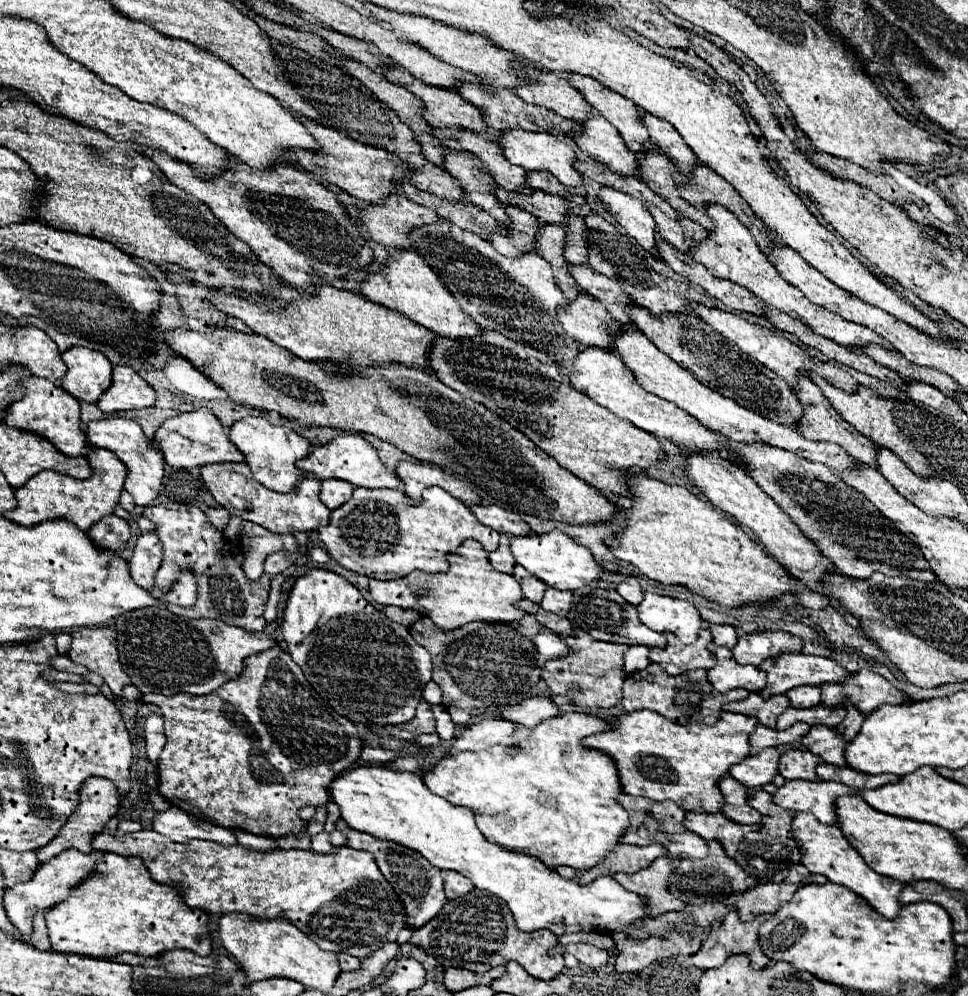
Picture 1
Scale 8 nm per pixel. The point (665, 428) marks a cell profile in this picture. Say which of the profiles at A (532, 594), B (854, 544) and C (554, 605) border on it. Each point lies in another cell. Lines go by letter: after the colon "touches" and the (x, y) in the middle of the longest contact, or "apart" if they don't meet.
A: apart
B: touches (727, 444)
C: apart

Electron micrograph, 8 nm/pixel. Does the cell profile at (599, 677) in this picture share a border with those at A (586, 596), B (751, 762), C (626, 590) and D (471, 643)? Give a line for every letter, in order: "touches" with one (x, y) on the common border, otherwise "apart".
A: touches (600, 639)
B: apart
C: apart
D: touches (541, 668)

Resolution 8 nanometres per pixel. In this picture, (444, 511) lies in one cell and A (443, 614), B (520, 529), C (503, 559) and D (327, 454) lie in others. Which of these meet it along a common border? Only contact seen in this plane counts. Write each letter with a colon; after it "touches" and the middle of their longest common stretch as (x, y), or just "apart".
A: touches (412, 571)
B: touches (481, 522)
C: touches (498, 544)
D: touches (388, 487)

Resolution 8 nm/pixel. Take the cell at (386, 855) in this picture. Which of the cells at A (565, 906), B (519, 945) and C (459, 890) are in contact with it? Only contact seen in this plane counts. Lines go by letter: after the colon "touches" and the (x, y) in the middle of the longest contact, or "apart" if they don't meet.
A: touches (392, 841)
B: touches (435, 916)
C: touches (443, 885)

